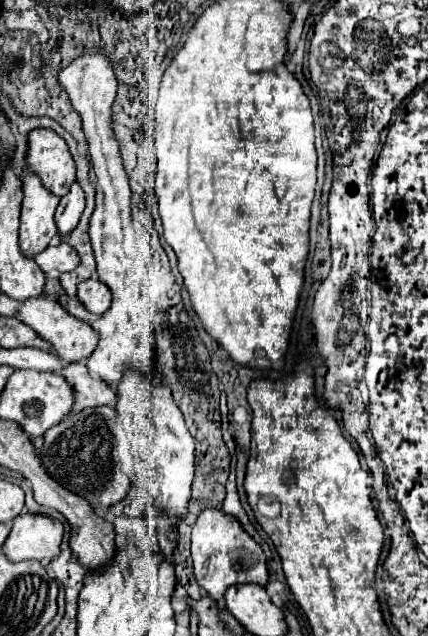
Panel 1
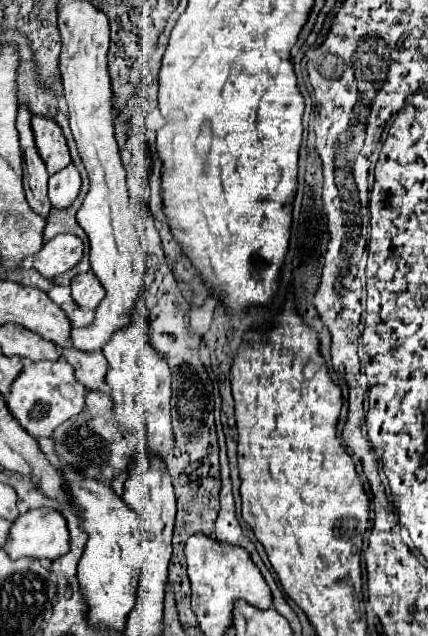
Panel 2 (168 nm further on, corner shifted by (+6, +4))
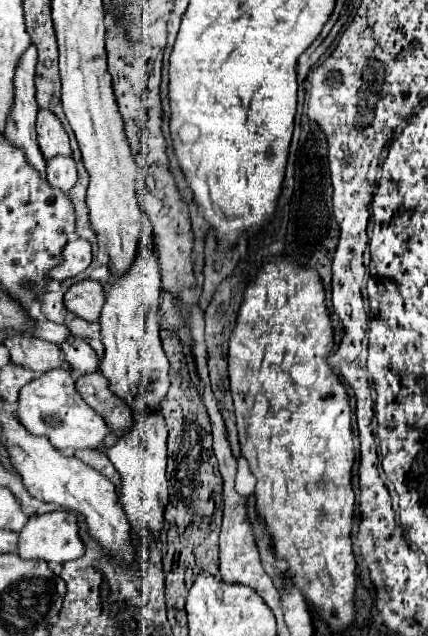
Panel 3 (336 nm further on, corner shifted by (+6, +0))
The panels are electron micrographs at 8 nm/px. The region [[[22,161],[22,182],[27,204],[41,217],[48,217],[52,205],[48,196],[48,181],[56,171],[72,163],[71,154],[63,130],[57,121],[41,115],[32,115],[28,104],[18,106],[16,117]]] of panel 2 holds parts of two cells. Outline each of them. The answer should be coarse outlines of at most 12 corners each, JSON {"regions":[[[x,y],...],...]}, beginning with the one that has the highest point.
{"regions":[[[20,104],[16,128],[23,189],[32,211],[52,209],[50,176],[35,144],[28,104]],[[32,115],[39,156],[49,176],[72,163],[57,121]]]}

